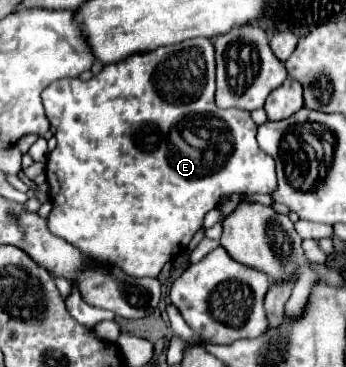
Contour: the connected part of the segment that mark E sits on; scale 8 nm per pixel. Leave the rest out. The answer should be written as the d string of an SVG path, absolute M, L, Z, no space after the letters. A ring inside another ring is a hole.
M188 39L188 41L182 41L178 45L170 45L170 47L158 47L156 51L150 51L150 53L136 53L136 55L130 55L128 59L124 59L122 63L116 63L116 65L106 65L98 75L94 75L92 79L88 81L82 81L82 79L60 79L60 81L54 81L50 83L44 91L42 91L42 105L44 105L44 111L46 111L46 117L50 121L50 125L54 127L54 135L58 139L58 145L56 149L48 155L48 163L46 163L46 181L50 185L50 199L52 199L52 211L50 215L46 217L48 221L48 227L50 227L50 233L52 235L58 235L62 239L66 239L72 247L78 247L78 251L82 255L88 255L90 261L94 263L100 263L100 265L112 265L112 267L118 267L122 271L126 271L126 275L130 277L158 277L158 273L162 271L162 267L172 261L176 255L180 255L182 251L186 251L192 235L202 227L202 221L204 221L204 215L214 209L218 205L218 201L228 195L228 193L274 193L276 191L276 171L274 171L274 159L270 155L266 155L258 143L256 143L256 123L252 121L250 113L248 111L240 111L240 109L218 109L214 105L214 47L212 47L212 41L210 39Z

